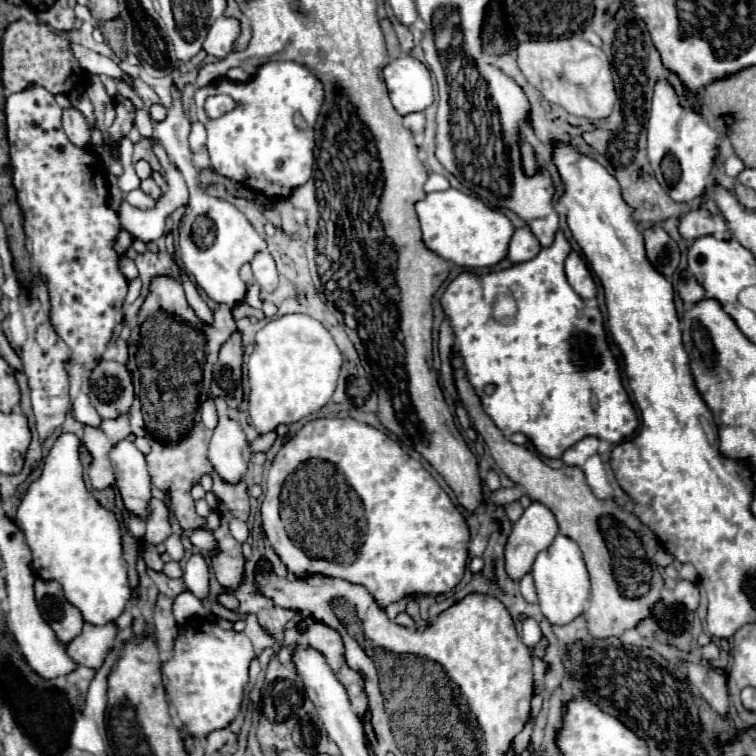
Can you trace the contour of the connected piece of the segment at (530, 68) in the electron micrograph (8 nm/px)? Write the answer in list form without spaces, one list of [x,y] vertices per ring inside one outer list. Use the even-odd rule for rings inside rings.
[[[572,36],[550,42],[524,42],[518,46],[518,66],[524,78],[536,86],[546,100],[562,106],[570,114],[588,120],[602,120],[612,114],[618,96],[610,60],[602,48],[592,46],[584,38]]]

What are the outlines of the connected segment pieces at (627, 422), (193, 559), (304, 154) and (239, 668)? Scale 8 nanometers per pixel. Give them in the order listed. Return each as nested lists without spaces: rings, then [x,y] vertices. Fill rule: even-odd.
[[[558,230],[554,242],[546,248],[540,248],[538,256],[532,260],[484,276],[464,272],[446,286],[440,298],[442,312],[450,320],[454,332],[454,352],[462,358],[466,378],[480,396],[484,412],[504,436],[522,432],[532,440],[536,450],[548,458],[558,458],[566,448],[574,446],[586,436],[618,444],[630,438],[630,434],[634,434],[638,428],[636,410],[622,384],[620,366],[606,338],[604,318],[598,308],[586,306],[566,280],[564,260],[570,250],[572,248],[564,232]],[[498,292],[510,292],[518,298],[516,324],[502,326],[492,320],[490,302]],[[486,384],[496,386],[494,394],[484,394]]]
[[[192,554],[186,562],[186,568],[184,568],[184,582],[186,582],[186,588],[198,596],[200,600],[206,598],[208,594],[208,562],[204,556],[200,554]]]
[[[268,62],[264,64],[258,74],[248,82],[248,84],[234,84],[230,80],[220,80],[214,84],[208,84],[200,88],[194,96],[196,108],[198,108],[198,120],[204,124],[208,132],[208,152],[212,160],[212,170],[218,174],[242,182],[252,190],[258,190],[270,198],[284,198],[288,196],[296,186],[304,184],[312,176],[314,168],[314,124],[318,118],[318,110],[322,106],[322,84],[318,78],[310,74],[304,66],[296,62]],[[216,94],[228,94],[238,102],[238,108],[232,110],[230,114],[224,114],[216,120],[206,116],[204,102],[208,96]],[[294,114],[298,114],[306,120],[306,130],[296,128],[294,124]]]
[[[206,618],[182,626],[174,640],[174,656],[164,662],[162,672],[168,678],[168,702],[186,736],[204,738],[214,730],[226,728],[238,716],[244,684],[248,682],[248,664],[254,656],[252,642],[242,632],[222,630]]]

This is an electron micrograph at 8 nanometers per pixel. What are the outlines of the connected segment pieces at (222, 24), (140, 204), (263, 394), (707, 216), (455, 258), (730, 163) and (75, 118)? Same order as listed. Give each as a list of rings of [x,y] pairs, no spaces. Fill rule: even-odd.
[[[220,16],[208,30],[204,50],[210,56],[224,58],[234,50],[234,42],[238,40],[238,36],[240,36],[240,22],[230,16]]]
[[[138,188],[138,190],[128,192],[128,194],[126,194],[126,200],[128,200],[132,206],[140,208],[140,210],[150,210],[150,208],[154,208],[154,206],[156,206],[156,200],[154,200],[154,198],[150,198],[148,194],[144,194],[140,188]]]
[[[288,314],[268,322],[256,334],[254,352],[248,358],[248,412],[256,432],[268,434],[280,424],[298,422],[318,412],[336,390],[342,354],[330,332],[306,314]]]
[[[706,208],[692,210],[680,218],[680,234],[686,240],[696,240],[700,236],[710,236],[710,234],[714,238],[724,240],[726,232],[728,232],[728,226],[724,218],[718,214],[710,214]]]
[[[454,188],[426,194],[424,200],[416,202],[416,214],[420,220],[424,246],[462,268],[484,268],[498,264],[506,256],[506,246],[514,234],[514,226],[502,212],[492,210],[480,198],[468,196]]]
[[[730,156],[724,160],[724,172],[728,176],[738,176],[744,170],[744,162],[738,156]]]
[[[66,108],[62,114],[62,126],[66,136],[76,144],[76,146],[88,146],[90,144],[90,130],[84,120],[84,116],[76,108]]]

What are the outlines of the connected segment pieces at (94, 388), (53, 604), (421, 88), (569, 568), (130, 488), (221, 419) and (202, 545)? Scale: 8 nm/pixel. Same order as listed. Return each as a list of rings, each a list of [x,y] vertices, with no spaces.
[[[102,360],[90,374],[90,402],[102,418],[126,414],[134,400],[130,370],[118,362]]]
[[[36,578],[34,590],[36,590],[38,608],[44,620],[50,624],[50,628],[64,644],[72,642],[82,632],[82,626],[84,626],[84,618],[80,610],[66,600],[62,586],[58,586],[58,582],[54,580]]]
[[[400,56],[384,68],[390,102],[400,116],[424,112],[434,102],[434,88],[428,68],[410,56]]]
[[[558,534],[554,542],[536,556],[534,566],[532,566],[532,576],[534,576],[538,604],[542,608],[542,614],[552,624],[568,624],[578,614],[584,612],[584,604],[590,598],[590,580],[588,580],[588,572],[582,560],[582,552],[572,538]]]
[[[120,440],[110,450],[110,462],[126,510],[134,516],[144,518],[148,502],[152,498],[152,482],[144,454],[134,446],[134,442]]]
[[[222,397],[214,398],[218,410],[218,424],[212,430],[212,440],[208,448],[208,460],[212,462],[214,470],[220,474],[222,480],[236,484],[242,480],[252,450],[248,446],[246,434],[238,424],[234,412],[228,408]]]
[[[192,530],[192,532],[184,532],[184,536],[190,538],[190,542],[196,546],[196,550],[204,552],[206,556],[212,556],[218,552],[218,542],[214,538],[214,534],[210,534],[208,530]]]

